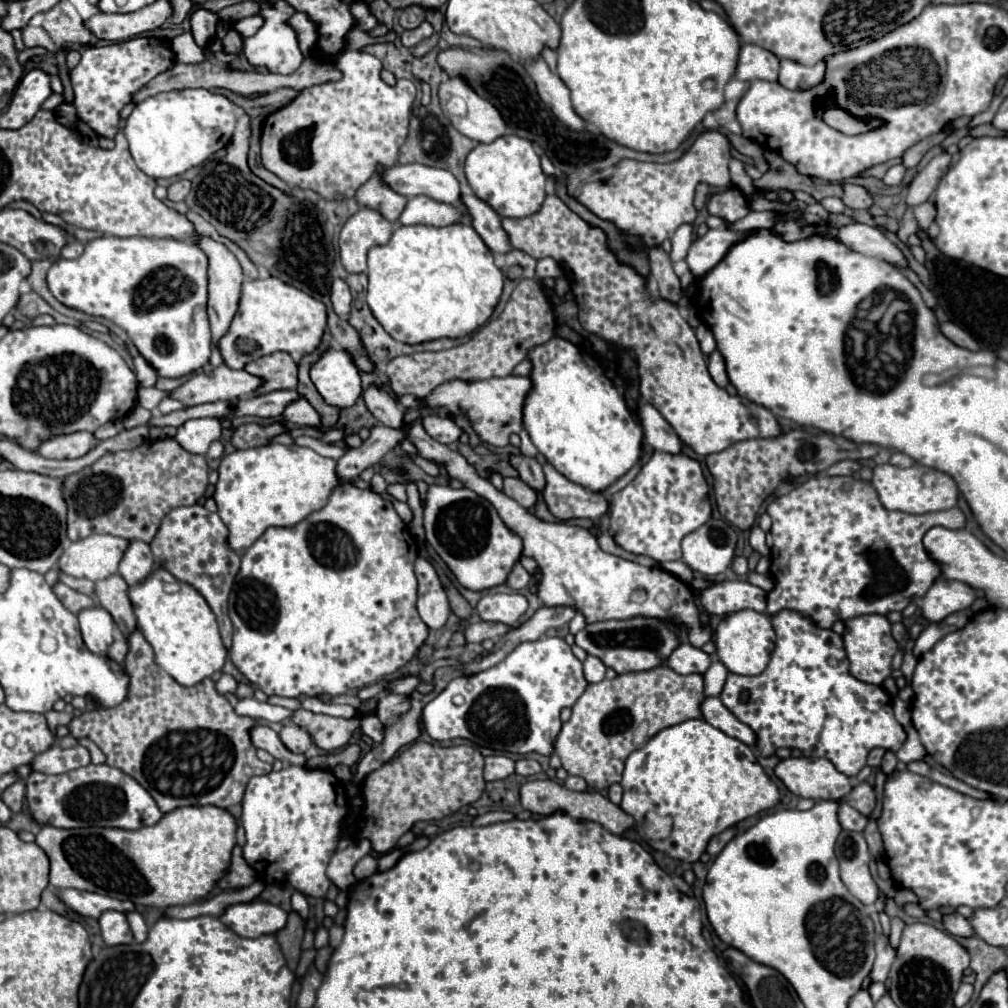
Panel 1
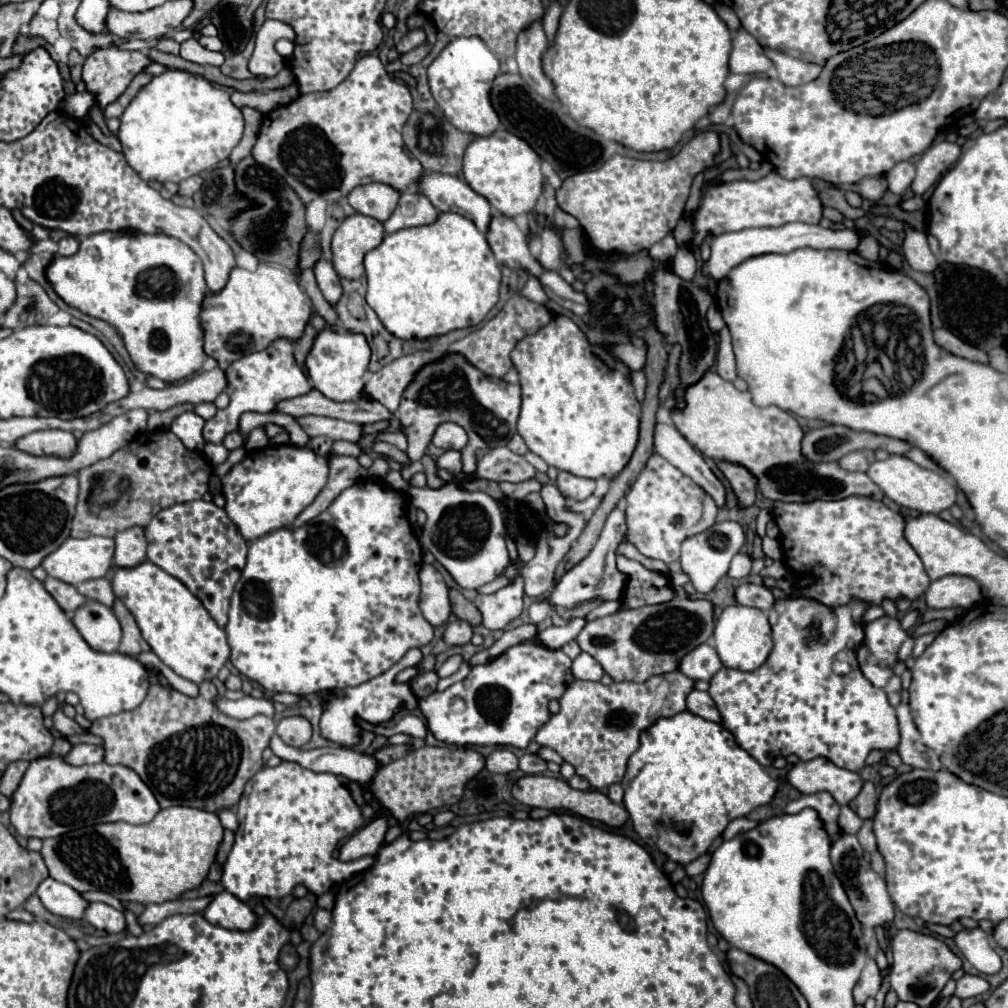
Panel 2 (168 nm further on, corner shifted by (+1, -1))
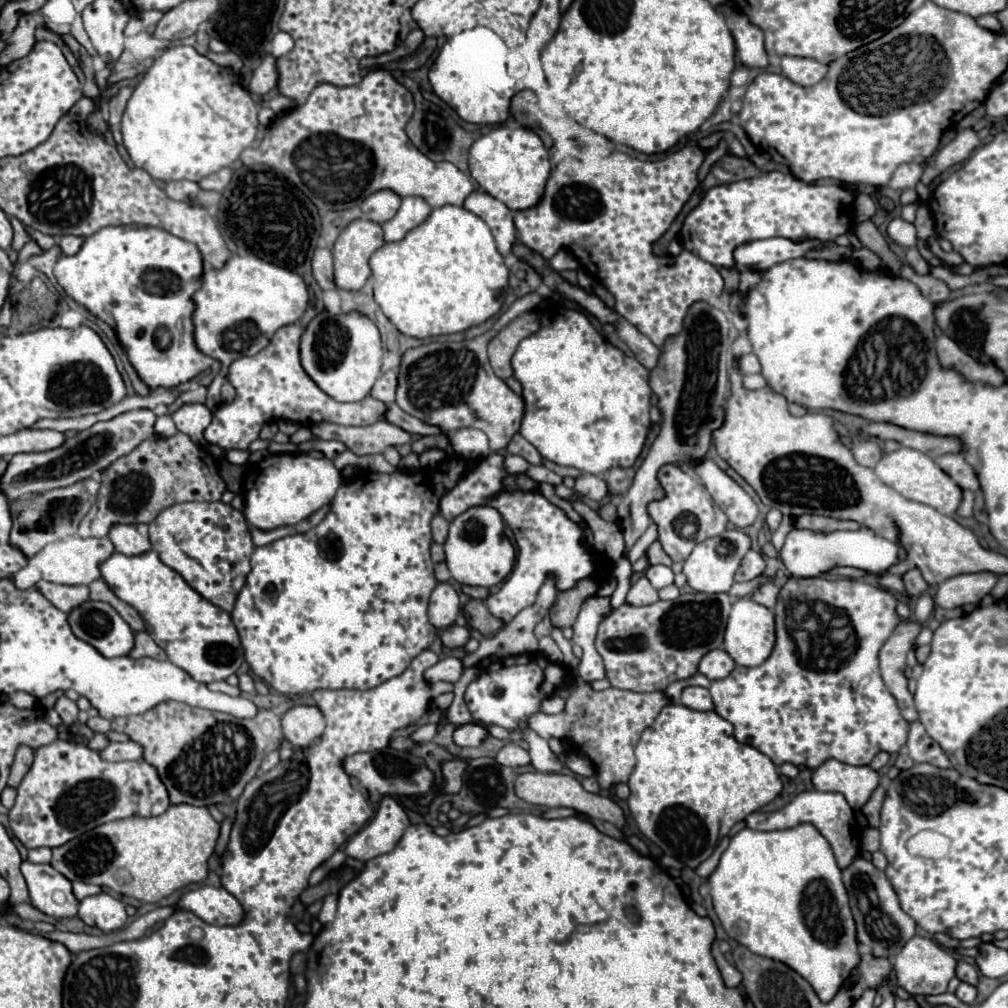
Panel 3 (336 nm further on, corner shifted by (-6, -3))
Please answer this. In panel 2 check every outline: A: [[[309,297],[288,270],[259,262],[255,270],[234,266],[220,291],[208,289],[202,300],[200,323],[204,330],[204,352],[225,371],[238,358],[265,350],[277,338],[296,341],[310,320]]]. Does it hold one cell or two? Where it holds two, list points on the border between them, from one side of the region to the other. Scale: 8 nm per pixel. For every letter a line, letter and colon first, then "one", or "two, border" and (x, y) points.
A: one

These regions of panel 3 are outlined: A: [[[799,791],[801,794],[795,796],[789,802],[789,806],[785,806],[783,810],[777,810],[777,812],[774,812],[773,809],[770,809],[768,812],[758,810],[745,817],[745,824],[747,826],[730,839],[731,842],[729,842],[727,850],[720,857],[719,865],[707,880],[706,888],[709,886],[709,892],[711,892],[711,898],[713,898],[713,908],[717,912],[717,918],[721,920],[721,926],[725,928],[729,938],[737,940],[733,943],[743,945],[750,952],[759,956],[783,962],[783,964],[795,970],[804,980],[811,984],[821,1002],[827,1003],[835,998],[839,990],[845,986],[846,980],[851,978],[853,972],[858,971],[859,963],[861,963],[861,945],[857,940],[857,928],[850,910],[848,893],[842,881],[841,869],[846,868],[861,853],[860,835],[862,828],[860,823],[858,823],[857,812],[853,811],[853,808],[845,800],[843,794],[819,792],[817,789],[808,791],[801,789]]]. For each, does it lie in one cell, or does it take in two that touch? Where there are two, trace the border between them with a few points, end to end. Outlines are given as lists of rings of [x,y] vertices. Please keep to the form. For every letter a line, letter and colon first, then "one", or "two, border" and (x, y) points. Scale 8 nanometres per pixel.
A: two, border (745, 827), (773, 830), (809, 822), (830, 845), (835, 863), (840, 869)

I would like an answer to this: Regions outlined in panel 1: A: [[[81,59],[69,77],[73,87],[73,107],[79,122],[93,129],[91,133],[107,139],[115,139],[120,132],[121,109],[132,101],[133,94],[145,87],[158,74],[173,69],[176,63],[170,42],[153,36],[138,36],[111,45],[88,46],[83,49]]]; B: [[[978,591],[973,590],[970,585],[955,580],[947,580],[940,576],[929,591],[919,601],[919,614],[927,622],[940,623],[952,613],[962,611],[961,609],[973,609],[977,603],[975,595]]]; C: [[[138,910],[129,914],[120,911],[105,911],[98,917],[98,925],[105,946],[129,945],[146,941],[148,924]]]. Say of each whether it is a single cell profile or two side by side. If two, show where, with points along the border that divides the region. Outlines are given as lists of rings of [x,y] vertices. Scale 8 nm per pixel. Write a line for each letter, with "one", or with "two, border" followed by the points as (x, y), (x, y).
A: one
B: one
C: two, border (126, 914), (125, 916), (134, 941)

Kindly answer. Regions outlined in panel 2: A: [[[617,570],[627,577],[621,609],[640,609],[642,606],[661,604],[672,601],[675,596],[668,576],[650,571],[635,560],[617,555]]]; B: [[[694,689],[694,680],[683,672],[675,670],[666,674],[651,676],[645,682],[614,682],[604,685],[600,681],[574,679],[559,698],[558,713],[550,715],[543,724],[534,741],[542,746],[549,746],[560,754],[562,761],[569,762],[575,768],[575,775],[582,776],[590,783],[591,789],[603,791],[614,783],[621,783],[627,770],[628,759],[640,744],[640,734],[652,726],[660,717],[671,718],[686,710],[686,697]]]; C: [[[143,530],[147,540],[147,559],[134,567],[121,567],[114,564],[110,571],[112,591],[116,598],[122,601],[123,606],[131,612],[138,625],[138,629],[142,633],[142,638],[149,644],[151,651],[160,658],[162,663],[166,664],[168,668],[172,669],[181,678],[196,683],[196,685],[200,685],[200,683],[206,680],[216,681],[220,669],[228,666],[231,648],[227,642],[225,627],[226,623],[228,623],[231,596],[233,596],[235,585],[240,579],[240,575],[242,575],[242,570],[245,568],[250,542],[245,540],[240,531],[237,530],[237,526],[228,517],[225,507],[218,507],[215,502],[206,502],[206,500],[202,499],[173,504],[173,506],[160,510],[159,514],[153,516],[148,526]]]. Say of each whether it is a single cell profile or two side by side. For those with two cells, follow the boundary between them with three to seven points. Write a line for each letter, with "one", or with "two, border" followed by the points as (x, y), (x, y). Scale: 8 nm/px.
A: one
B: one
C: two, border (147, 559), (179, 579), (199, 600), (208, 613), (224, 628)

